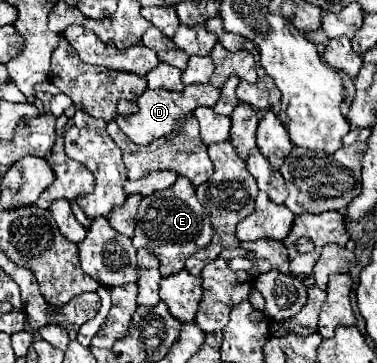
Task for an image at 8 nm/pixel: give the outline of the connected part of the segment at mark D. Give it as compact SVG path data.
M196 84L196 86L186 86L182 92L168 92L168 90L146 90L138 98L138 112L124 116L116 116L116 124L124 130L128 138L136 144L148 144L152 138L168 136L174 132L180 132L180 126L184 126L184 118L190 116L198 106L214 106L220 98L220 90L214 88L212 84Z

